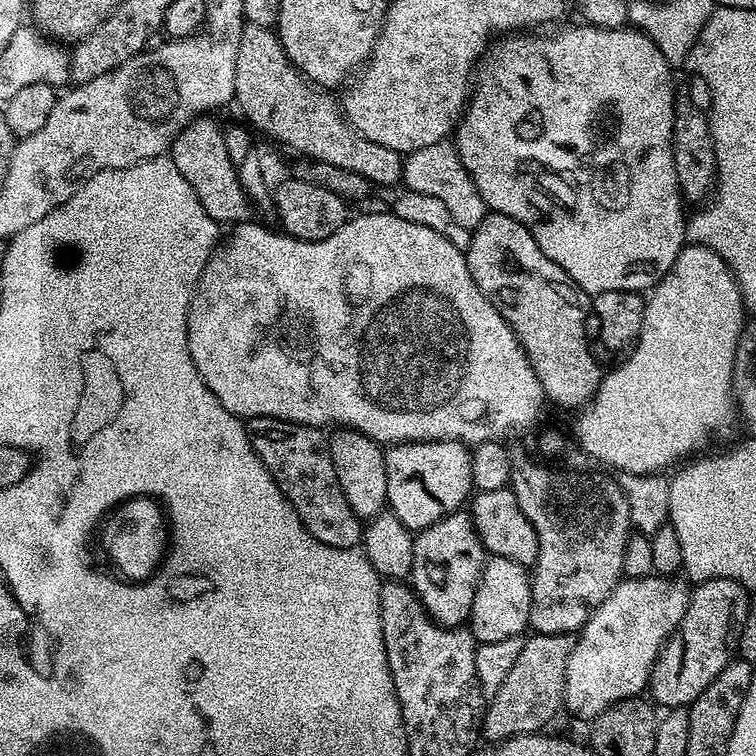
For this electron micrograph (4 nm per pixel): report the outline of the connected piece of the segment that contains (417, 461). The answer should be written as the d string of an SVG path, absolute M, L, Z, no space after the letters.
M459 440L393 444L385 451L384 461L387 507L413 533L429 528L452 512L461 511L473 495L472 454L469 445Z

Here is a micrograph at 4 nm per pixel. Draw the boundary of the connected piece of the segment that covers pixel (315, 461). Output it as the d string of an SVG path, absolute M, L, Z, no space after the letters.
M269 416L251 417L246 427L257 458L264 463L266 470L274 478L276 487L282 490L282 494L294 506L294 510L300 515L300 521L307 526L309 534L326 546L357 547L362 540L362 521L350 510L350 502L346 502L346 494L342 494L342 486L338 486L338 474L334 474L334 462L328 449L328 436L321 429L311 428L309 424Z

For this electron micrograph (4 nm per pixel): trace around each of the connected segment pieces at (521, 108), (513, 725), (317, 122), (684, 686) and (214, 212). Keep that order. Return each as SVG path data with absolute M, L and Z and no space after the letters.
M587 22L581 25L581 28L564 28L561 32L554 33L548 44L539 44L532 34L512 34L501 39L504 40L501 44L493 43L479 57L478 67L474 72L474 87L468 97L464 115L454 129L454 145L462 166L469 172L474 186L485 200L486 208L506 214L526 226L534 242L538 242L542 254L546 254L550 262L562 266L562 270L570 274L572 283L581 293L595 294L610 290L643 293L655 288L656 283L670 270L670 266L674 266L681 248L686 244L686 204L680 195L680 183L674 170L672 153L672 123L678 103L676 92L672 89L674 68L658 50L658 46L654 46L652 39L638 28L604 28Z
M537 632L535 634L529 635L525 639L522 650L519 651L518 658L515 659L514 666L510 669L510 674L506 675L506 678L502 681L502 686L498 687L498 690L490 696L488 700L488 709L483 709L482 712L482 732L484 728L485 741L488 742L499 742L501 740L509 740L511 736L527 736L529 732L540 732L552 719L556 716L556 711L561 711L562 705L564 703L564 679L566 678L566 662L570 658L572 653L572 645L574 643L573 637L569 633L563 632L562 634L542 634Z
M245 23L238 46L238 62L234 66L234 90L234 104L244 111L243 119L257 133L260 131L273 136L278 143L300 152L296 154L301 157L352 170L366 178L372 186L381 184L388 188L403 181L405 157L390 150L390 146L370 142L351 127L337 109L336 113L328 108L332 104L328 97L331 95L293 68L286 50L280 45L279 35L272 28Z
M726 578L702 580L691 589L686 614L665 640L648 680L647 691L661 709L687 709L722 674L737 651L736 639L740 637L740 621L748 612L749 595L749 589L737 580Z
M205 114L189 122L174 138L170 155L174 166L178 166L178 174L182 174L182 178L190 182L194 194L198 194L202 210L206 210L206 214L221 225L228 226L233 222L247 221L250 205L234 170L234 164L226 154L224 128L216 125L212 118L211 115Z

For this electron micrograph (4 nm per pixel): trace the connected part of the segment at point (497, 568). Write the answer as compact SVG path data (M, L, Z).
M494 556L485 559L484 569L478 578L478 590L474 590L474 606L472 613L467 618L467 623L472 629L472 637L477 645L503 641L511 635L521 635L529 627L530 606L532 605L532 578L529 569L523 564L514 562L510 558Z

